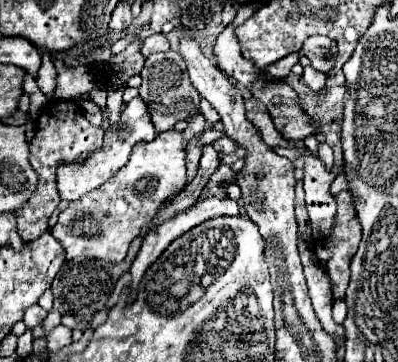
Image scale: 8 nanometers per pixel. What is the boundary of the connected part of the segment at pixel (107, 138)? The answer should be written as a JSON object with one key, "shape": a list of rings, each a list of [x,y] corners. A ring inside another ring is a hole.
{"shape":[[[134,98],[126,104],[122,116],[120,116],[120,124],[112,126],[106,134],[104,134],[104,144],[102,150],[94,152],[84,164],[62,164],[58,168],[56,174],[56,182],[58,182],[58,192],[62,200],[78,200],[80,196],[84,196],[86,192],[98,188],[100,184],[104,184],[106,180],[110,180],[130,158],[132,148],[138,142],[150,142],[156,136],[156,128],[152,126],[152,118],[148,114],[148,106],[144,106],[142,98]]]}

